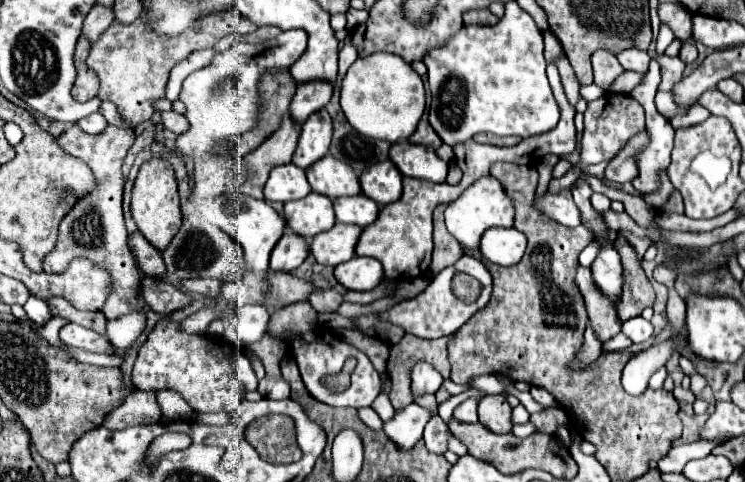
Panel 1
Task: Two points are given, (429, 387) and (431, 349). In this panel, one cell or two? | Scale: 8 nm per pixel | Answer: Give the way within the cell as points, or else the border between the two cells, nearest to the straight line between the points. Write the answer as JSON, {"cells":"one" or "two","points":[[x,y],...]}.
{"cells":"two","points":[[412,400],[411,373],[414,369],[414,366],[417,366],[417,363],[419,361],[426,361],[428,364],[431,364],[442,375],[443,380]]}

